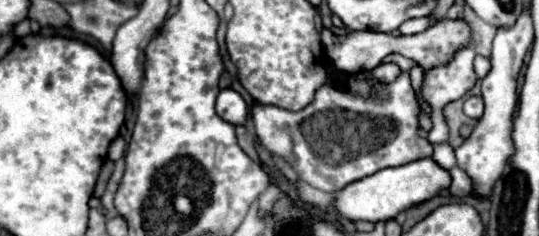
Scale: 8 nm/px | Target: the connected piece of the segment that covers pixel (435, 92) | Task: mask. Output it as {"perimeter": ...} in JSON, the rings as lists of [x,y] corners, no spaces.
{"perimeter":[[[466,47],[460,49],[448,65],[434,67],[430,71],[430,87],[428,73],[424,75],[422,99],[426,99],[432,107],[432,129],[428,131],[428,141],[432,145],[448,141],[448,125],[442,117],[442,107],[464,97],[476,83],[476,73],[472,69],[474,55],[474,49]]]}

